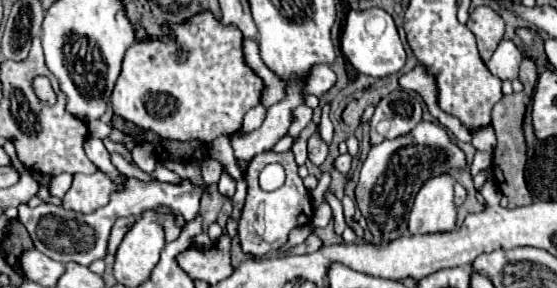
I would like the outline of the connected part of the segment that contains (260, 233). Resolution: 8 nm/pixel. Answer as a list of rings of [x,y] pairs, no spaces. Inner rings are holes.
[[[291,151],[261,153],[261,157],[255,157],[249,163],[249,167],[245,169],[245,181],[247,181],[247,197],[245,197],[245,207],[243,207],[241,219],[239,219],[239,241],[241,241],[243,253],[247,253],[251,257],[263,257],[267,253],[273,253],[287,241],[287,235],[291,229],[311,223],[311,217],[313,217],[311,197],[309,197],[307,189],[303,187],[301,177],[297,175],[297,163],[293,161]],[[269,163],[281,163],[287,173],[285,185],[275,191],[263,191],[257,183],[261,169]]]

